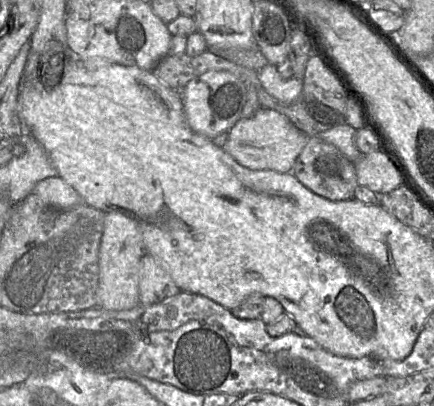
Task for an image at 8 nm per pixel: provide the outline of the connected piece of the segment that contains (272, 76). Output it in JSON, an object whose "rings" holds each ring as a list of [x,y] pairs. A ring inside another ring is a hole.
{"rings":[[[267,64],[258,71],[260,86],[276,100],[289,104],[294,102],[302,91],[303,80],[282,79],[274,65]]]}

